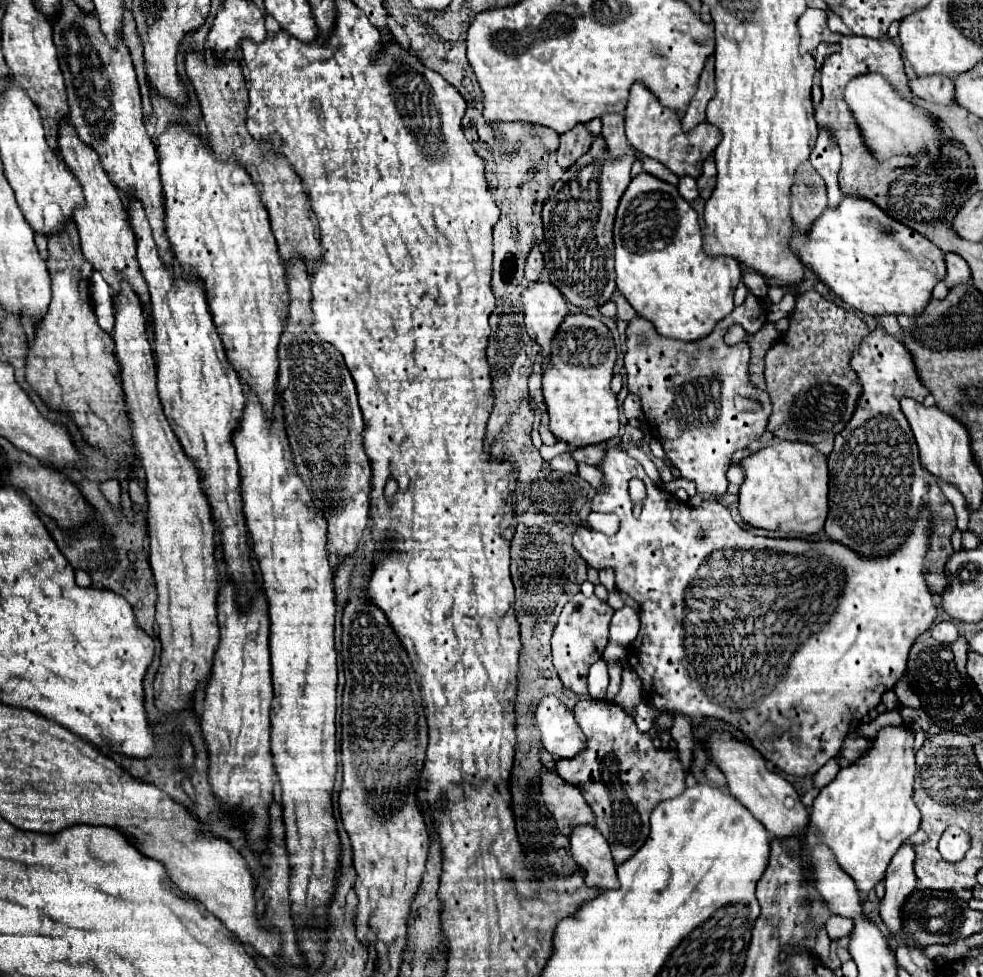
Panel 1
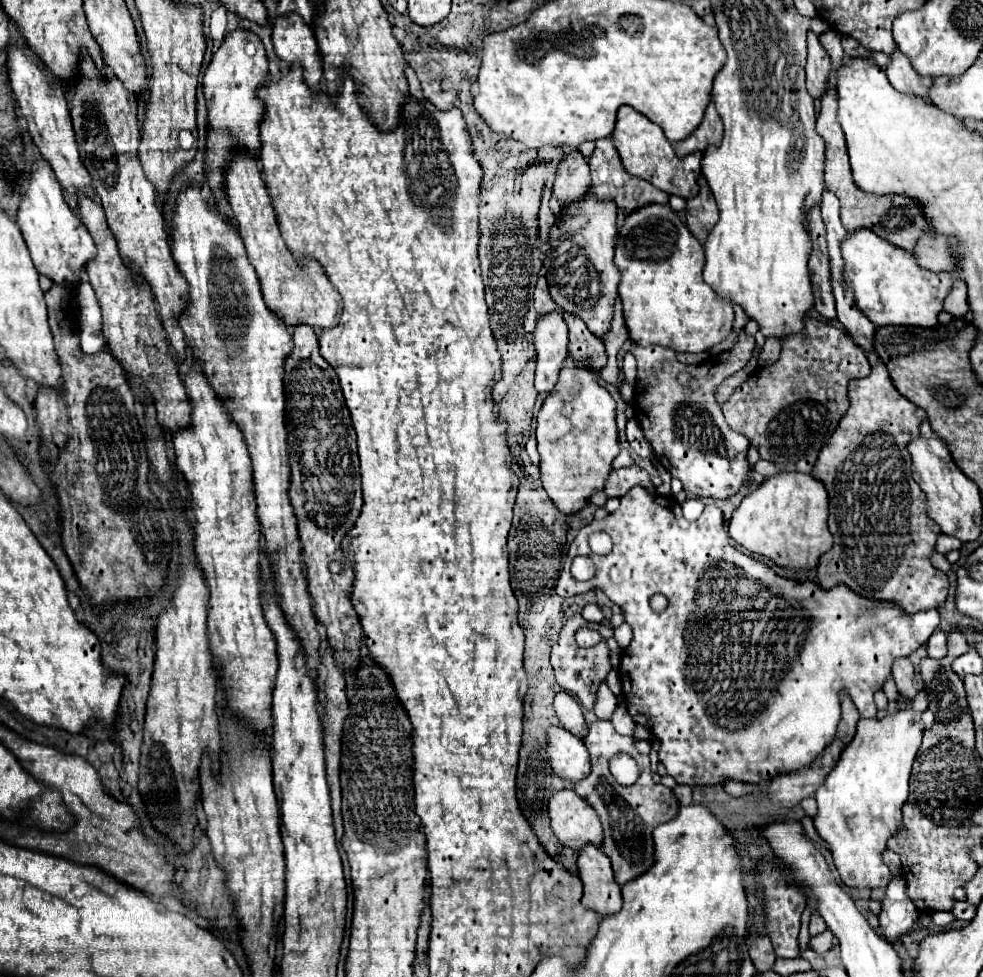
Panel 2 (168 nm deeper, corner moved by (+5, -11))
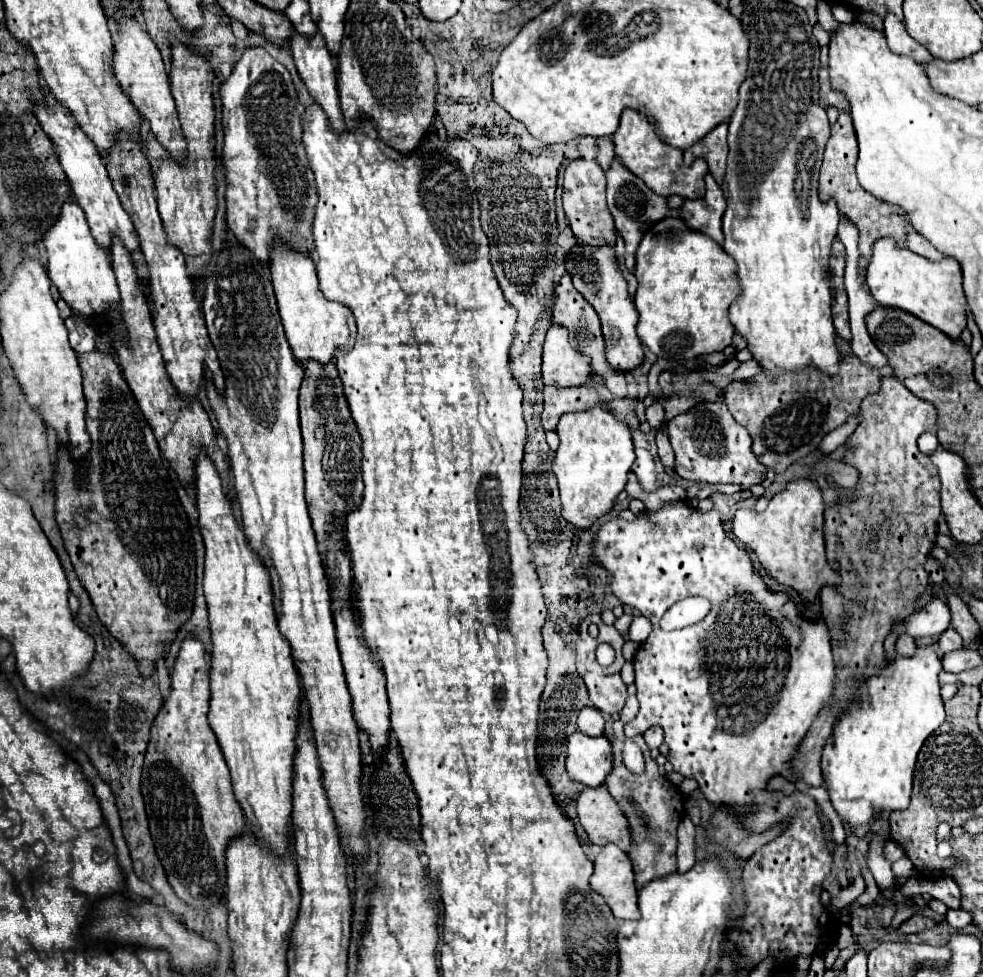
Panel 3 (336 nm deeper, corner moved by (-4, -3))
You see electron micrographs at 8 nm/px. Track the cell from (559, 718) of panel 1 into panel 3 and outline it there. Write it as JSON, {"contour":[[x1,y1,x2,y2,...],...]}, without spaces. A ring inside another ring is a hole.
{"contour":[[580,731,568,737,568,757,566,771,574,781,588,787,598,787,604,783,612,767,610,741,602,737,590,737]]}

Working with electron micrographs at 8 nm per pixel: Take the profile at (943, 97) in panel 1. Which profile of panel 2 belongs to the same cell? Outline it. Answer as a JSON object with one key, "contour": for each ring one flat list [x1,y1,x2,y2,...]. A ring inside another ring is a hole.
{"contour":[[895,49,891,53,891,61,887,63,885,73,889,77,889,83,897,91,915,93,915,95,919,95,923,99,929,99,927,93,929,93,929,87,931,87,933,79,931,77,917,75,917,71,913,71,913,65,909,63,909,59,899,49]]}

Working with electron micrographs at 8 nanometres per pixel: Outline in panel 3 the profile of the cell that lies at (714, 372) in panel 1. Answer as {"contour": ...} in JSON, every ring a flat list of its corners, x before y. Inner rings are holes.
{"contour":[[702,401,666,423,676,453,676,473,694,483,738,483,744,489,764,479,766,467,752,453,750,433,734,421,724,403]]}

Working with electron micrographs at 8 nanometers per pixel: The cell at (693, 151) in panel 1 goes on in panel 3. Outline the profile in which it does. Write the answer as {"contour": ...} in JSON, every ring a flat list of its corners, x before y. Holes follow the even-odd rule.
{"contour":[[624,109,620,117,620,127,612,139,618,159,622,159,622,163,634,175,638,175,652,191,658,191,658,195,682,195,684,199,700,199,704,195,704,175,708,173,706,161,698,157,692,165,686,165,682,161,682,151,664,143,656,133,654,123,650,123,650,119,642,111]]}

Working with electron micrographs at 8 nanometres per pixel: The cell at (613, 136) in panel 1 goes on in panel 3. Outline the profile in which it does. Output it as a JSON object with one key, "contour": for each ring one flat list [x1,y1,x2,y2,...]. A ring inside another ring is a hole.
{"contour":[[618,157,612,159,612,165,606,169,606,199,608,199,608,209,614,217,616,229,620,231,620,235,626,241,626,267,634,269,634,251,638,247,638,239,642,239,642,231,646,231,646,227,650,223,656,223,658,219,662,219,668,211,666,205,666,197,656,195,652,189,646,187,646,183,636,177,632,171,628,171,622,161]]}

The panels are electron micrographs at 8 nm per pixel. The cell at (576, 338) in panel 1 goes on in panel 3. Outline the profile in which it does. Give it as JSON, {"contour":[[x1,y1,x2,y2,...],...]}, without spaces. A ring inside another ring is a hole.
{"contour":[[600,405,588,411,564,413,556,427,560,445,552,461,552,471,558,479,562,515,576,527,590,527,594,519,614,507,618,493,626,485,626,475,634,463,634,447,628,425]]}

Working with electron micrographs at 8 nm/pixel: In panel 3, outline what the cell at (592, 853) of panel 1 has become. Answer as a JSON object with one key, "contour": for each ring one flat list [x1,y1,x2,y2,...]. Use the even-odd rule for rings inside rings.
{"contour":[[614,843,602,847,594,859,594,875,590,887,604,897,618,919,638,919,638,889,628,855]]}

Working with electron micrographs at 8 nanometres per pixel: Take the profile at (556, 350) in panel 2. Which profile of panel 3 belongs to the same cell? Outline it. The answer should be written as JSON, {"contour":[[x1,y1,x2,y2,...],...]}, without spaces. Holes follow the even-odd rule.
{"contour":[[556,323,548,329,542,361,544,385,576,387,590,375,590,361,570,345,568,335,570,331]]}

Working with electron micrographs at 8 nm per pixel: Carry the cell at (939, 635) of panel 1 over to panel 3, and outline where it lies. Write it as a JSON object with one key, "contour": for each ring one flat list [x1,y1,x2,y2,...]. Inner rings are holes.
{"contour":[[948,627,948,629,940,635,940,639,938,639,938,647,940,647,942,653,956,651,956,649,962,647,962,637,960,637,952,627]]}

